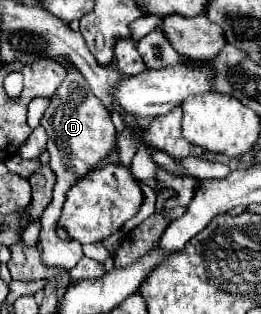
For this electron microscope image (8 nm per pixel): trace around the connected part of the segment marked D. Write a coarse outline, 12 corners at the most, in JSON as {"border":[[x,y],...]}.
{"border":[[71,68],[39,120],[57,174],[41,216],[43,262],[71,270],[55,234],[65,192],[115,146],[115,126]]}

